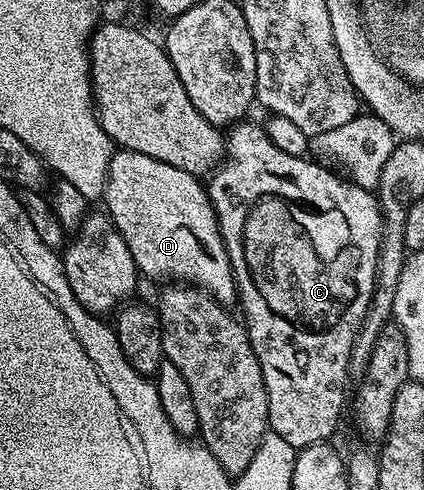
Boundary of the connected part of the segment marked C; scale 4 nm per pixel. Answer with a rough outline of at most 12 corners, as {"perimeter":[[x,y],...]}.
{"perimeter":[[227,131],[206,189],[271,433],[329,441],[373,191]]}

